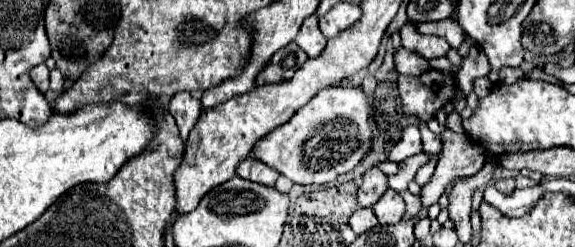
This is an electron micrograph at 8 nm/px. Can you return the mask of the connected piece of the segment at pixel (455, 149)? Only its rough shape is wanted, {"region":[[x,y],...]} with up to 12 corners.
{"region":[[445,129],[435,177],[425,185],[419,217],[437,203],[449,181],[485,165],[485,149],[465,133]]}

